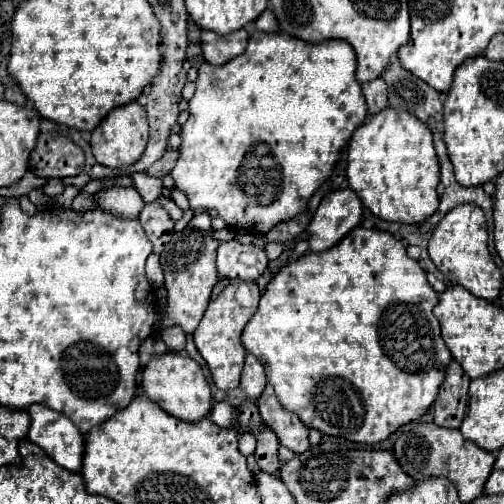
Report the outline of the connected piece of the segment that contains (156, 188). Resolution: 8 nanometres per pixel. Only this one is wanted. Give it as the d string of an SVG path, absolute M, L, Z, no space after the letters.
M144 172L135 173L131 175L133 183L135 183L135 187L137 187L137 191L139 191L139 195L143 197L143 201L147 201L147 203L151 203L151 201L155 201L159 195L161 195L161 179L155 179L155 177L149 177L149 175L145 175Z

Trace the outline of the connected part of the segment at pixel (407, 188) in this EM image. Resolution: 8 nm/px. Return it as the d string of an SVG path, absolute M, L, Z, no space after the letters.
M385 107L383 111L379 111L377 115L371 115L365 119L363 125L357 127L357 131L353 133L349 145L347 145L347 181L349 181L349 187L359 195L361 203L377 217L381 219L387 219L387 221L399 221L399 223L419 223L423 219L427 219L429 215L435 213L437 209L437 203L439 203L439 195L437 195L437 185L439 185L439 163L437 163L437 155L435 155L435 149L433 149L433 137L431 137L431 131L425 123L421 123L417 117L413 117L411 113L403 111L403 109L391 109L391 107Z

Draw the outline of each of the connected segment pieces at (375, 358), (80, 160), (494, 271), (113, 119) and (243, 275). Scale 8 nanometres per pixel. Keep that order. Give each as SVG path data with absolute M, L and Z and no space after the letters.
M355 227L331 249L321 251L321 253L309 251L309 253L301 255L299 259L289 261L285 267L279 269L279 273L275 273L269 279L265 291L261 293L257 313L251 317L251 321L245 325L245 329L241 333L241 345L245 347L247 353L255 355L261 361L265 375L267 375L267 383L273 385L279 403L287 411L297 413L299 419L307 427L319 429L325 435L343 437L343 439L349 439L355 443L377 443L377 441L387 439L403 423L409 423L409 421L421 417L433 405L439 385L441 385L441 379L443 379L443 373L445 373L445 363L449 363L451 357L449 357L449 349L445 347L445 343L441 339L439 321L433 315L433 307L437 305L437 293L427 283L425 271L419 267L419 263L407 255L405 247L407 245L401 239L397 239L395 235L391 235L387 231Z
M41 133L29 159L29 171L39 177L73 177L83 171L85 155L79 145L59 133Z
M463 203L451 209L435 227L429 239L429 257L435 267L453 283L469 289L473 295L487 301L495 299L503 287L503 277L487 251L487 221L475 203Z
M129 101L127 105L111 109L107 113L107 117L99 123L99 127L95 127L91 131L91 149L93 149L97 163L109 165L109 167L123 167L123 165L135 163L141 157L141 153L145 151L145 145L149 139L147 129L149 129L147 115L139 101Z
M237 239L219 241L217 269L221 277L231 279L257 279L267 267L265 249L243 245Z

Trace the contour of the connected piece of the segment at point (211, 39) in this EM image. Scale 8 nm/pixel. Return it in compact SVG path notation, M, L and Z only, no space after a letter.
M245 29L233 31L229 35L217 35L213 31L203 31L203 35L201 35L203 57L213 65L227 63L229 59L233 59L245 51L247 39L249 39L249 35Z

